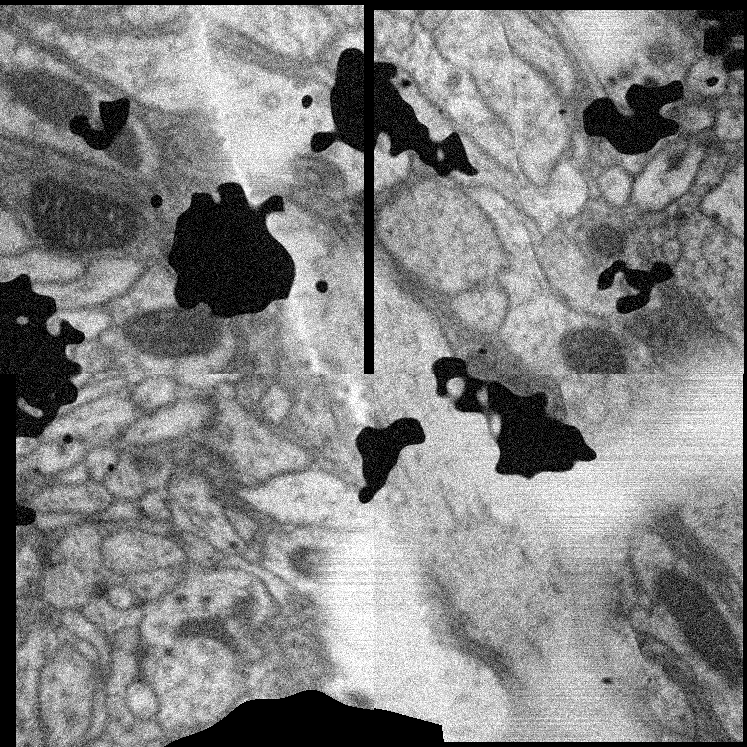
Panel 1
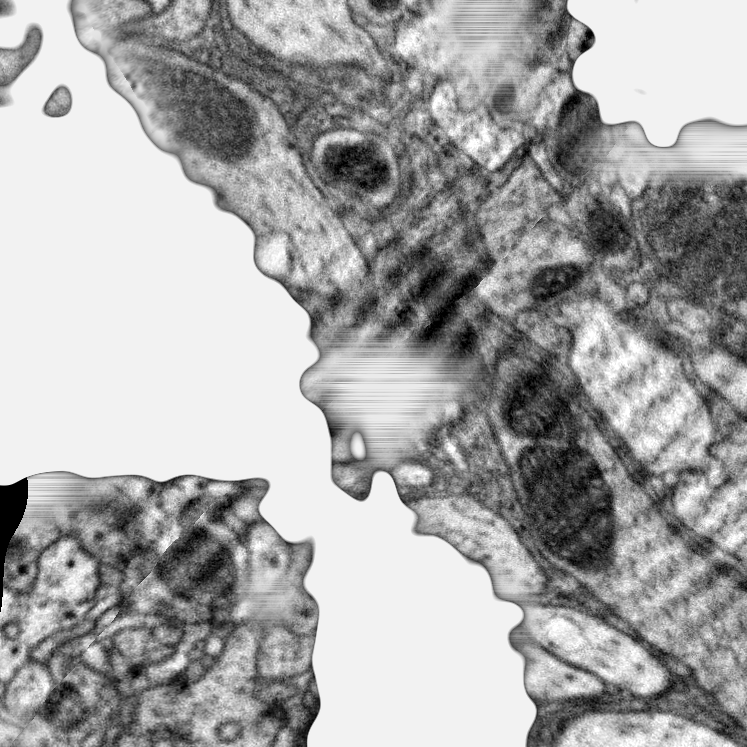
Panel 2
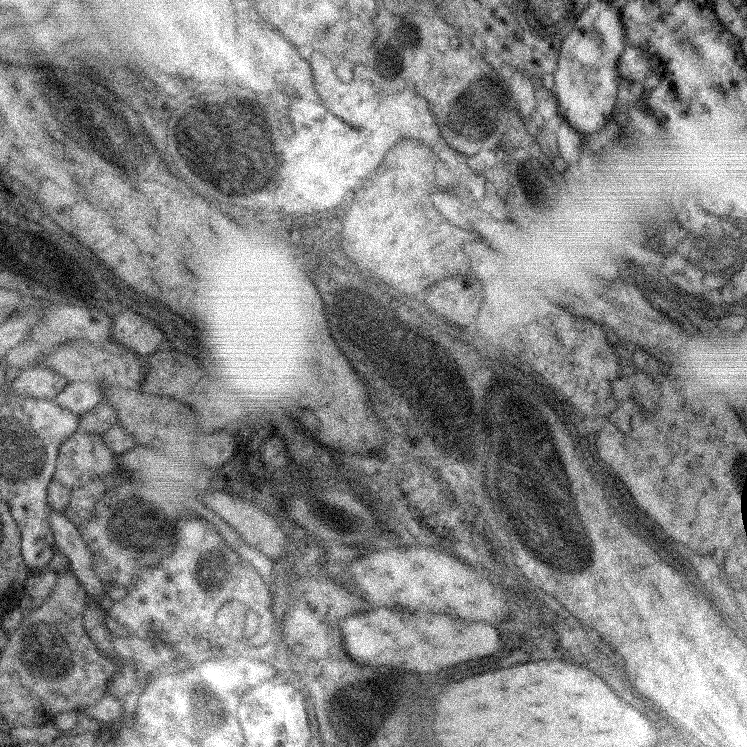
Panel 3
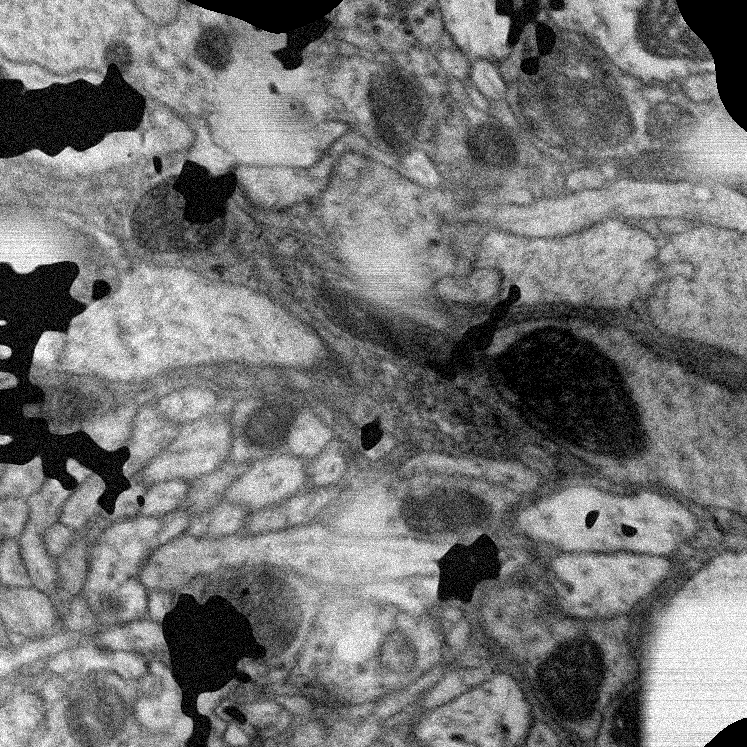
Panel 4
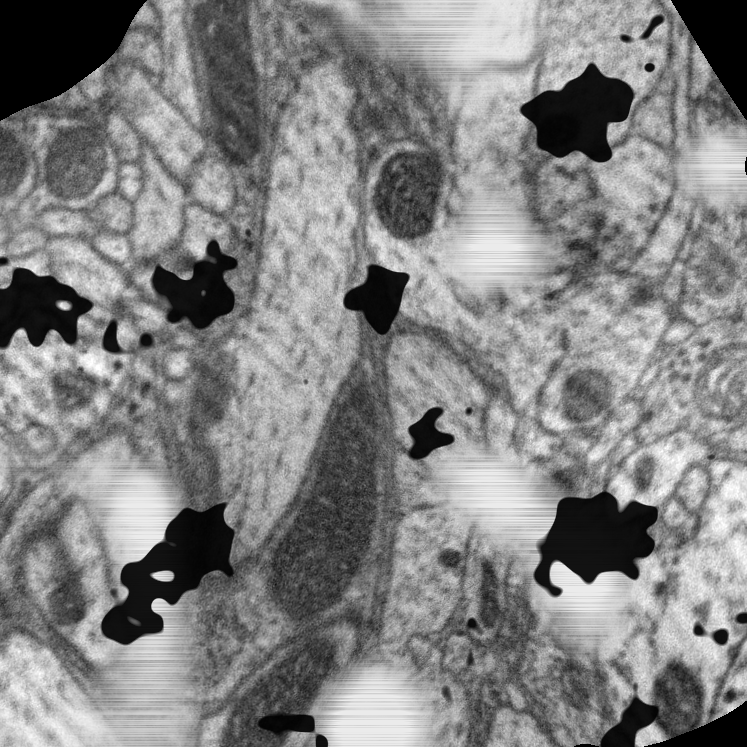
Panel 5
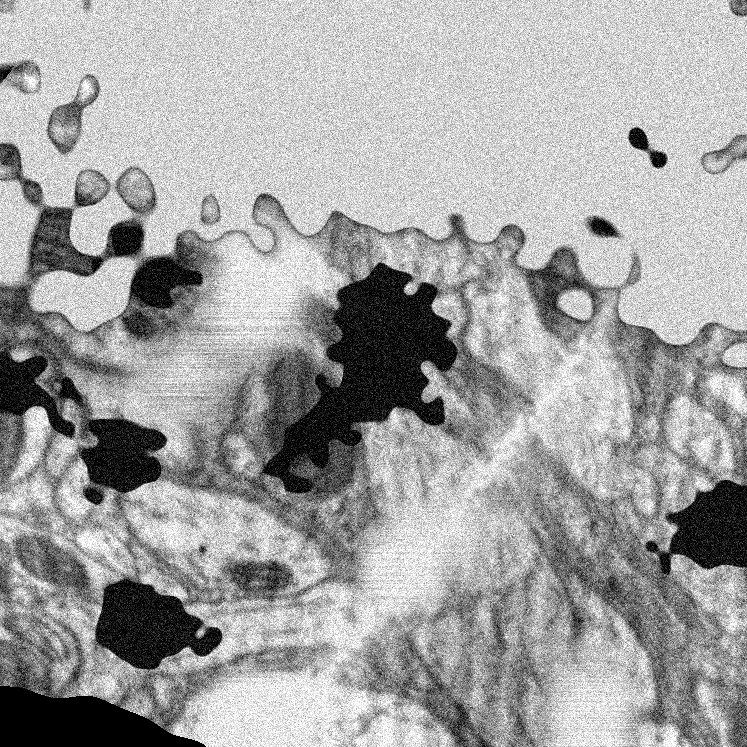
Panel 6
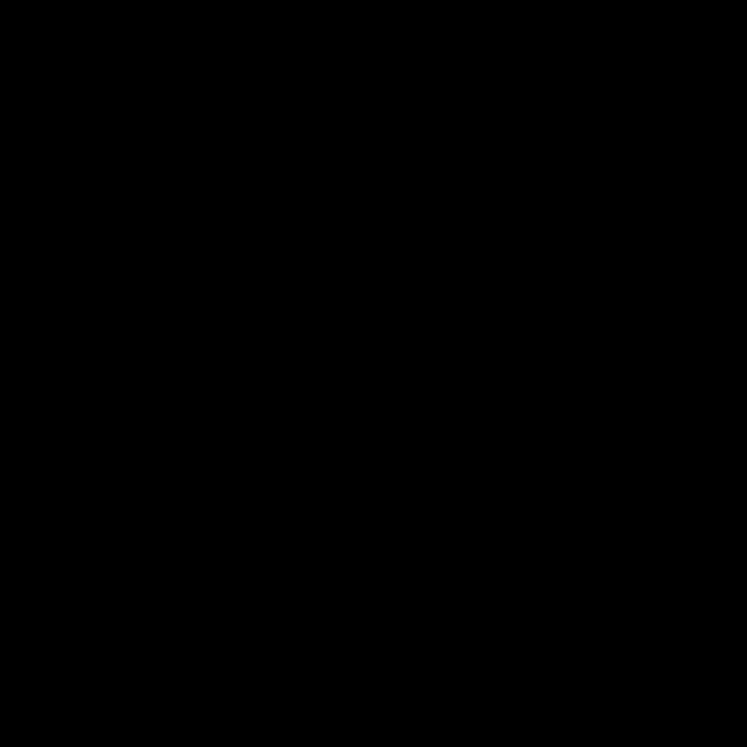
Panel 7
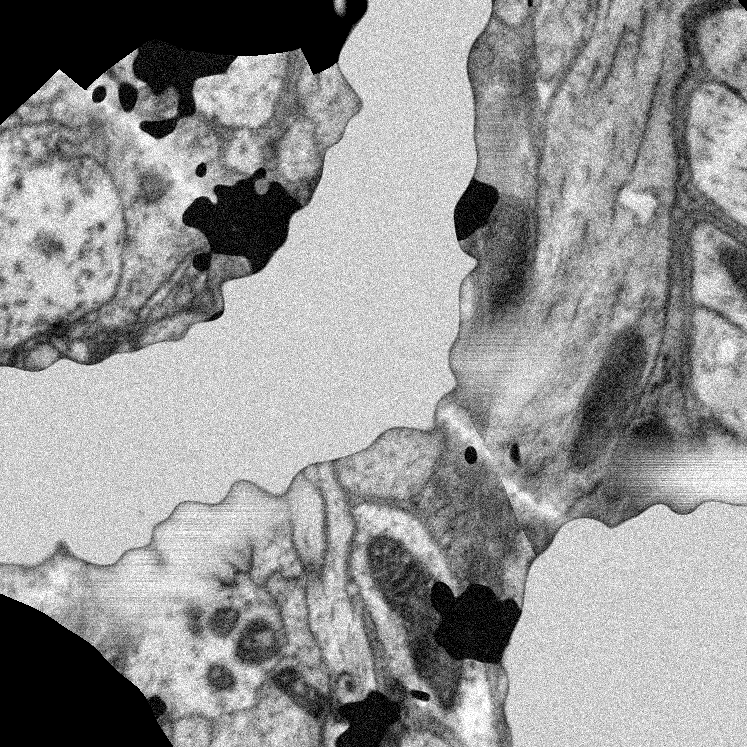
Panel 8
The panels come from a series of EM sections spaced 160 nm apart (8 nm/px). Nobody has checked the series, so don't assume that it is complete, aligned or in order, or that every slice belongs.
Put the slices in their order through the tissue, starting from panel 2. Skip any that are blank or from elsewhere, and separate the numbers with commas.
2, 4, 3, 5, 1, 8, 6

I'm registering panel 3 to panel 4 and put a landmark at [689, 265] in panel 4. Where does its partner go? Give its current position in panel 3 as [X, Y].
[646, 396]

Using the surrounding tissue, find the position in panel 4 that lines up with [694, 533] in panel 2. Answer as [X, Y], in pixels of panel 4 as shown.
[681, 328]

